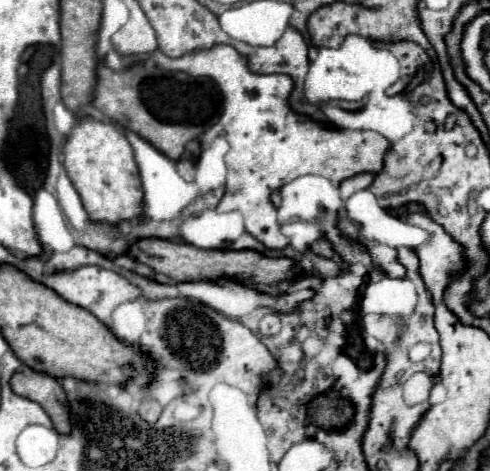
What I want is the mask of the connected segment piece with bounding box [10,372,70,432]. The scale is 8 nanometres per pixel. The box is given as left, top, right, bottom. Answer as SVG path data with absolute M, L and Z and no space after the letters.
M14 372L10 378L10 388L20 396L38 402L46 410L58 432L70 432L66 394L62 386L56 382L56 378L42 372L32 372L30 376L26 376L24 372Z

